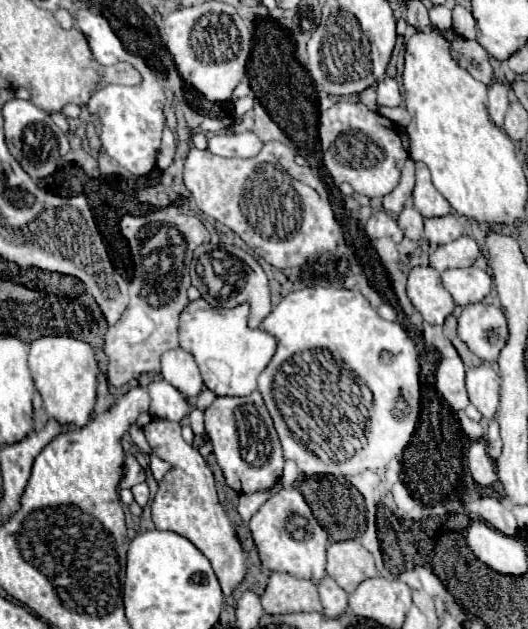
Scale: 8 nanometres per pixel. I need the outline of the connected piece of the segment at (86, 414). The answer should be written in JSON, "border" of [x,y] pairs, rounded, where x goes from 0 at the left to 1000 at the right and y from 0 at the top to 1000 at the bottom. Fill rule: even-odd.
{"border":[[[81,534],[59,544],[55,556],[55,588],[66,604],[66,617],[81,633],[85,655],[97,668],[116,677],[157,680],[176,665],[176,649],[184,639],[184,598],[188,585],[180,576],[180,560],[165,544],[131,534]]]}

